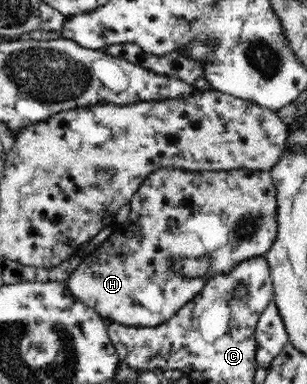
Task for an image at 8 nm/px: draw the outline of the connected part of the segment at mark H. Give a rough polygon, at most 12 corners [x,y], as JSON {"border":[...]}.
{"border":[[159,168],[75,267],[158,327],[277,237],[270,171]]}

